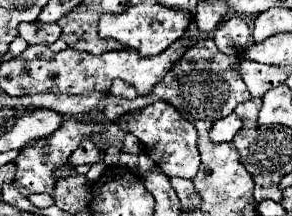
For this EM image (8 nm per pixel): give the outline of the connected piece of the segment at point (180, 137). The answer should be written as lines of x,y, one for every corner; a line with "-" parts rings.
155,101
153,105
141,109
141,113
129,119
129,131
141,141
143,151
155,161
157,167
167,177
193,179
201,165
201,155
197,151
197,131
193,123
185,121
181,113
167,101

